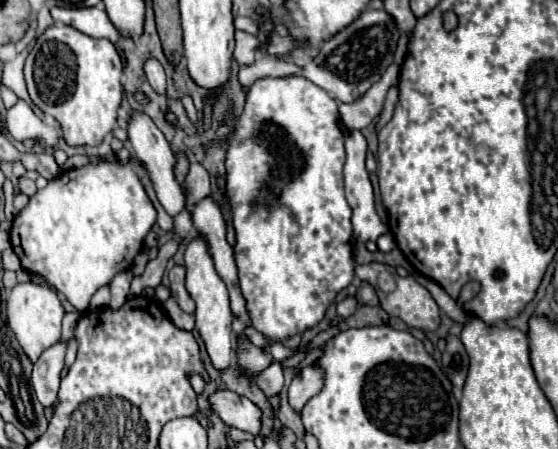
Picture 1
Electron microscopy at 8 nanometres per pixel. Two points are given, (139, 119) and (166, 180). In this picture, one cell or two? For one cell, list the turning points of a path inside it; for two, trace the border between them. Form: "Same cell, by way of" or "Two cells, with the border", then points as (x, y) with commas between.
Same cell, by way of (143, 152)

